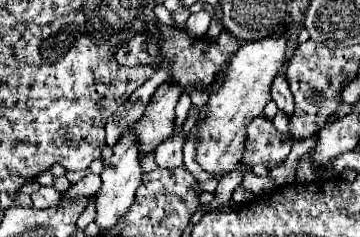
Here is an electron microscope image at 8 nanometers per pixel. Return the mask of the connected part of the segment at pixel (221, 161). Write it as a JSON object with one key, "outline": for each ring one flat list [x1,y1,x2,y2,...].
{"outline":[[284,32,272,34,272,38,262,38,256,42,246,42,234,54,228,66,228,74,220,88,210,94,206,118,196,126,196,162,214,178,236,170,242,164,246,126,250,120,262,114,266,102,270,102,270,86,276,72,282,70,286,60,288,36]]}

